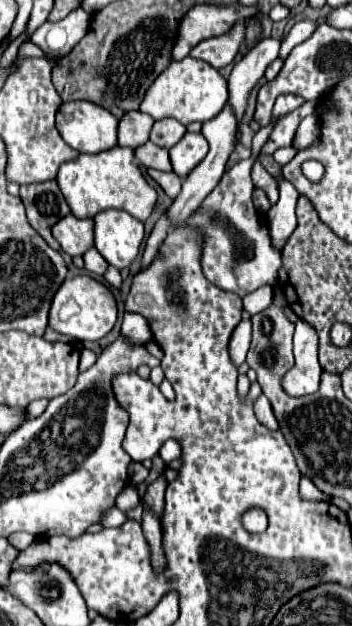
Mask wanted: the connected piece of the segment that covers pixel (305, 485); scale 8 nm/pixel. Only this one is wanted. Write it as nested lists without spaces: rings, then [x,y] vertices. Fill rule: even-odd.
[[[302,476],[302,480],[300,480],[300,494],[302,494],[302,498],[308,498],[308,500],[326,500],[326,502],[330,502],[330,496],[320,492],[308,476]]]

